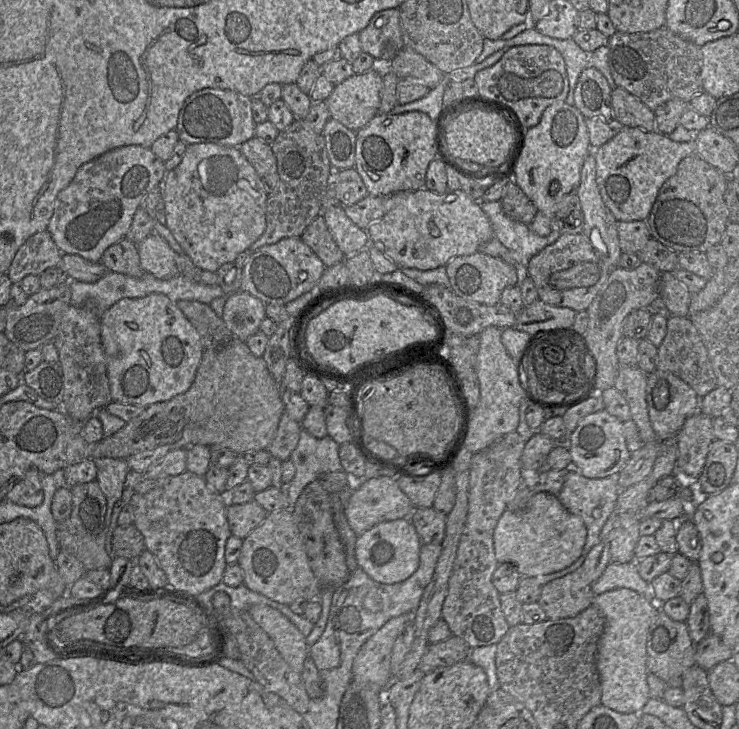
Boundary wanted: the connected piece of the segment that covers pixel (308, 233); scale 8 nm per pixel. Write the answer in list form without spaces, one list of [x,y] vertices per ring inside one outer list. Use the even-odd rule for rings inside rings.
[[[322,215],[317,216],[307,226],[300,238],[321,259],[326,268],[343,262],[346,258],[335,243]]]

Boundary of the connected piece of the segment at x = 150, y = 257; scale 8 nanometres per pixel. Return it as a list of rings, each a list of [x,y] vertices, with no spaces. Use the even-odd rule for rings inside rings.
[[[156,233],[147,236],[137,244],[140,265],[145,273],[167,280],[179,275],[176,264],[176,252],[167,241]]]

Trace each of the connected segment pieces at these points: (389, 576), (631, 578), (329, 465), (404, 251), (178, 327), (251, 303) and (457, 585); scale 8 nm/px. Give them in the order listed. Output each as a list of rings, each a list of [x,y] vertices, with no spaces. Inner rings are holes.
[[[409,518],[381,522],[358,536],[355,556],[358,568],[370,578],[383,584],[394,584],[408,579],[420,562],[422,543]]]
[[[611,562],[600,578],[591,585],[594,597],[621,588],[636,591],[649,602],[656,603],[654,588],[640,576],[637,562]]]
[[[303,428],[289,460],[295,465],[294,478],[286,486],[291,507],[307,484],[325,473],[343,470],[339,459],[339,444],[330,436],[316,438]]]
[[[426,188],[415,191],[401,191],[392,194],[394,208],[366,229],[369,244],[374,245],[399,268],[432,270],[446,264],[457,256],[474,254],[481,244],[494,237],[491,223],[483,212],[479,201],[472,199],[462,190],[437,194]]]
[[[166,295],[120,299],[100,320],[112,402],[145,408],[171,400],[190,388],[204,346],[198,331]]]
[[[247,292],[226,296],[222,319],[234,338],[246,341],[266,318],[266,305]]]
[[[516,431],[510,432],[486,449],[474,453],[470,463],[466,524],[441,618],[446,621],[453,636],[462,638],[472,649],[497,645],[511,628],[501,609],[501,594],[492,583],[493,573],[500,564],[494,553],[493,535],[499,518],[521,484],[521,455],[525,444]]]

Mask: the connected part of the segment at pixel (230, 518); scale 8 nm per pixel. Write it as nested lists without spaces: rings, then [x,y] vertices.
[[[254,500],[241,504],[230,504],[226,506],[226,517],[231,534],[244,539],[256,527],[258,527],[267,516],[268,512]]]

